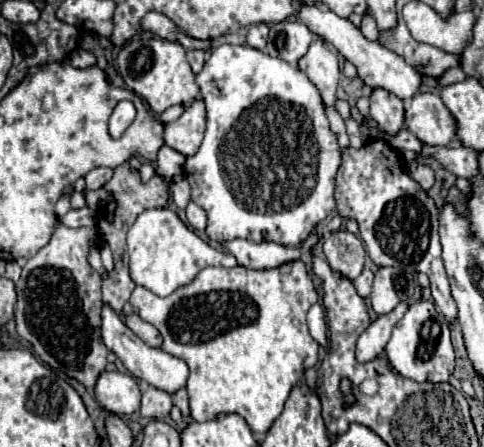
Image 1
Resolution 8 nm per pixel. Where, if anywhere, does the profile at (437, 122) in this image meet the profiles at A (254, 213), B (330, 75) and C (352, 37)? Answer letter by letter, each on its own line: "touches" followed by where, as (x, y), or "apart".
A: apart
B: apart
C: touches (413, 95)

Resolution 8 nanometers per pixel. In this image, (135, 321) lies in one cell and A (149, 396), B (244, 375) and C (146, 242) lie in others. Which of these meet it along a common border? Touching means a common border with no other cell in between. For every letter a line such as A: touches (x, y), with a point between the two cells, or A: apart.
A: apart
B: touches (151, 325)
C: apart

